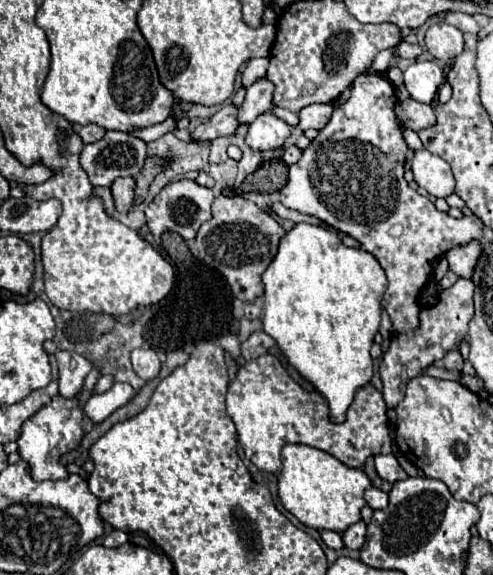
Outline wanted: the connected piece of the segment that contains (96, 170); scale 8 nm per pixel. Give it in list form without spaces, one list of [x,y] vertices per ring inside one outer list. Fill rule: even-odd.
[[[106,131],[106,135],[100,141],[92,145],[84,145],[80,153],[80,165],[86,171],[94,187],[110,187],[116,177],[124,177],[124,175],[136,177],[142,169],[144,159],[146,159],[144,141],[132,137],[130,133],[122,133],[122,131]]]

